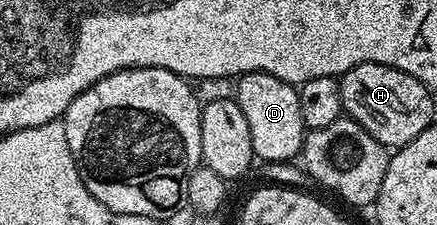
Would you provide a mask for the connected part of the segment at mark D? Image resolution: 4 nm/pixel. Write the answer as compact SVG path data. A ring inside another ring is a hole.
M244 73L237 78L236 100L244 119L248 119L248 131L252 131L252 147L255 158L261 161L290 161L299 156L307 127L300 115L300 99L295 86L276 79L267 73Z

